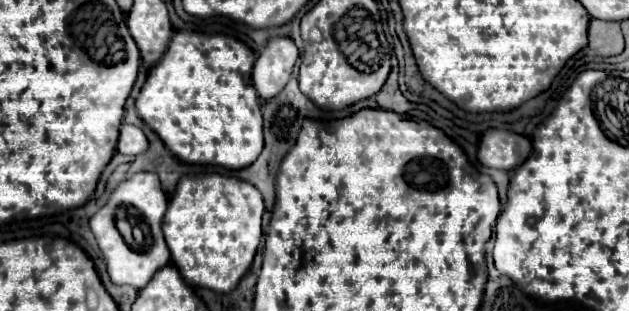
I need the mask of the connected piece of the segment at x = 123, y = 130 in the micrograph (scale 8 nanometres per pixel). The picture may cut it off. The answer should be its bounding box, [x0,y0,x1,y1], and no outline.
[118,125,148,155]

